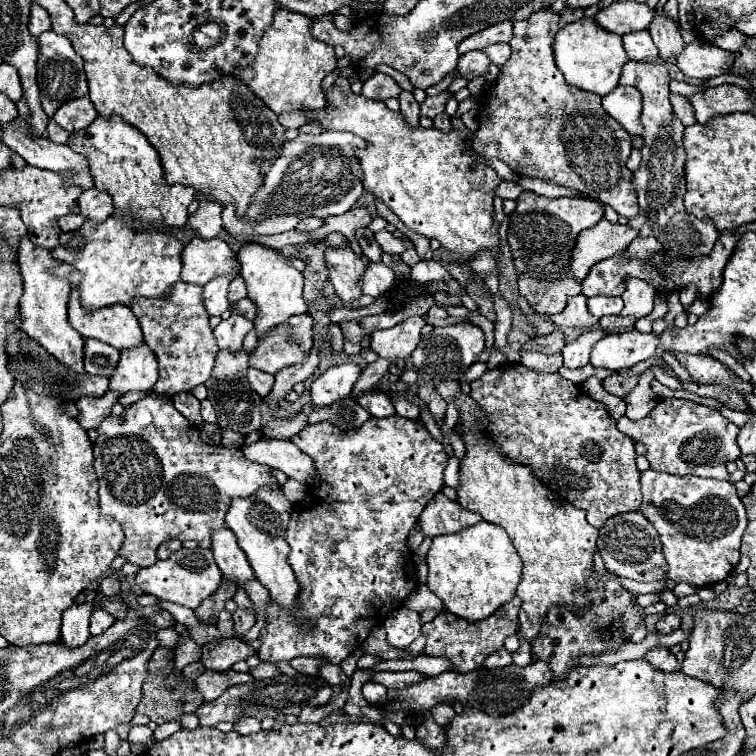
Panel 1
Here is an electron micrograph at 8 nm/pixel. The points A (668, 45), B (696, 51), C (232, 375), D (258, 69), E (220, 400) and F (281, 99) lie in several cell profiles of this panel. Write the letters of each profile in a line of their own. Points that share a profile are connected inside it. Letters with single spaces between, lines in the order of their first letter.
A
B
C E
D F

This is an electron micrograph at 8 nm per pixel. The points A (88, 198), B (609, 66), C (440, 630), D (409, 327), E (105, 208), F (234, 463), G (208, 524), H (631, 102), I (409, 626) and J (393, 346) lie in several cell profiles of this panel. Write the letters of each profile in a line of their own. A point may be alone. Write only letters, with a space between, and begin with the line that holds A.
A E
B
C
D J
F G
H
I

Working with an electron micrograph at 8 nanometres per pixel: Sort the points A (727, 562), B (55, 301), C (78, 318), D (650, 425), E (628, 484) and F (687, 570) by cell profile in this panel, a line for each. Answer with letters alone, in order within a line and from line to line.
A F
B
C
D
E

